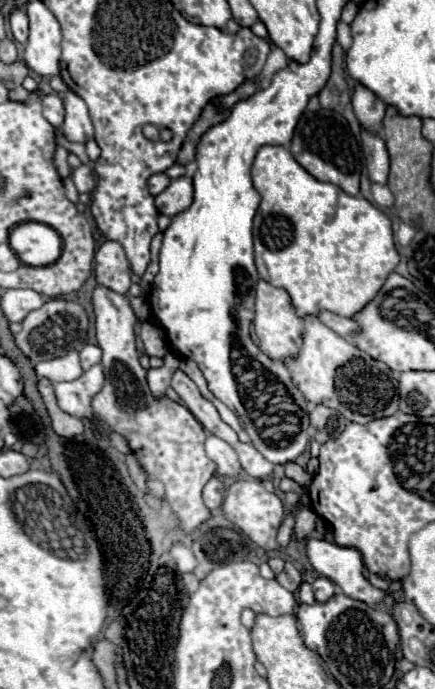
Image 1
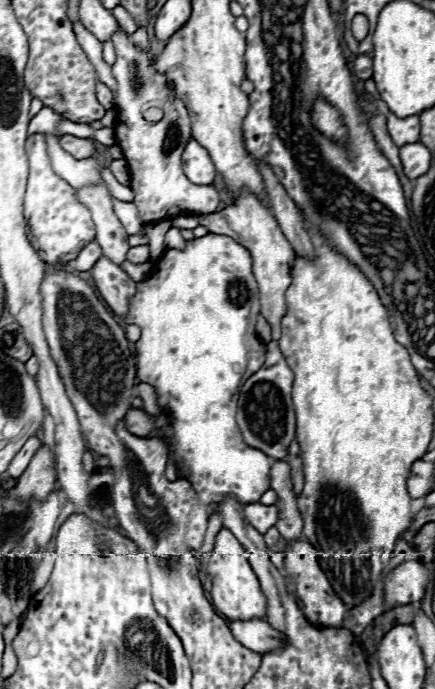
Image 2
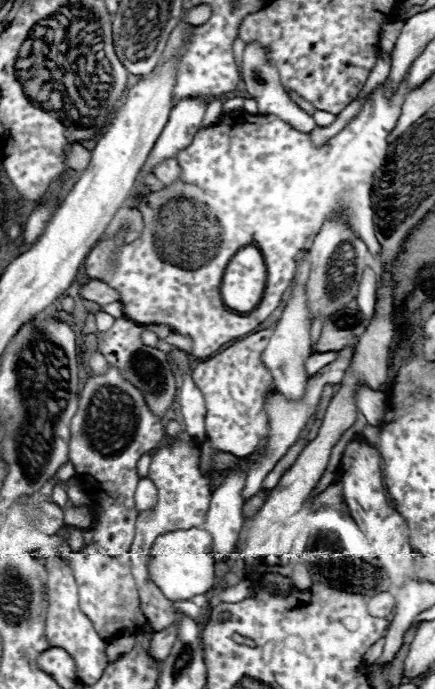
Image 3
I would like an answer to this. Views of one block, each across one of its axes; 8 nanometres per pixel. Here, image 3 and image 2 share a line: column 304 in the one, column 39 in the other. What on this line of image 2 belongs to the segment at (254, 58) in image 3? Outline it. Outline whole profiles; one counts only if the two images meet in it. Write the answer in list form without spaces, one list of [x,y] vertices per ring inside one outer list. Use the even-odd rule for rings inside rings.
[[[44,106],[32,120],[28,126],[28,136],[32,134],[56,134],[56,124],[62,120],[64,116],[56,114],[54,110],[48,110],[48,106]]]

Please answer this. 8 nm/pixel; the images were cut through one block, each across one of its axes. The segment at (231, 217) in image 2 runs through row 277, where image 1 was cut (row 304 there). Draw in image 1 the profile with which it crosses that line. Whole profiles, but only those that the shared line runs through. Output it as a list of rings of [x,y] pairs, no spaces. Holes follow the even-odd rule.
[[[258,280],[256,286],[256,308],[254,308],[254,332],[260,340],[260,350],[272,360],[282,360],[286,356],[296,356],[302,344],[304,322],[296,316],[294,306],[290,304],[290,294],[282,288],[274,288],[264,280]]]

